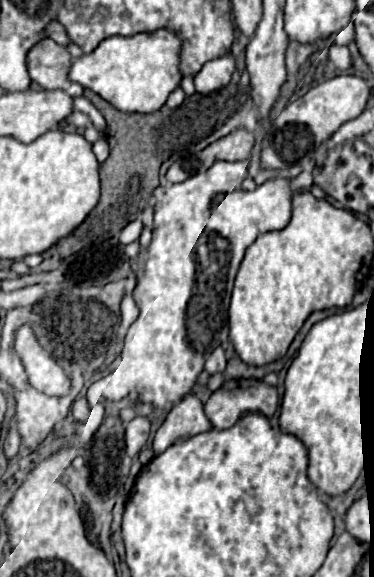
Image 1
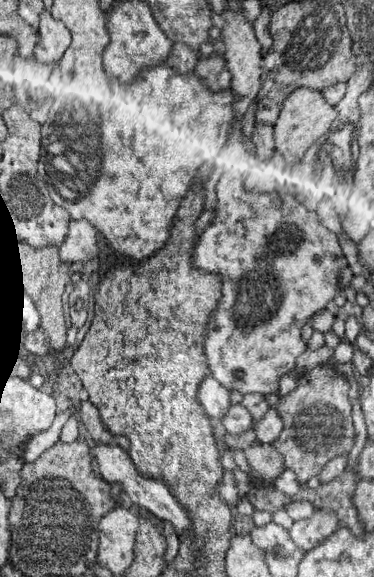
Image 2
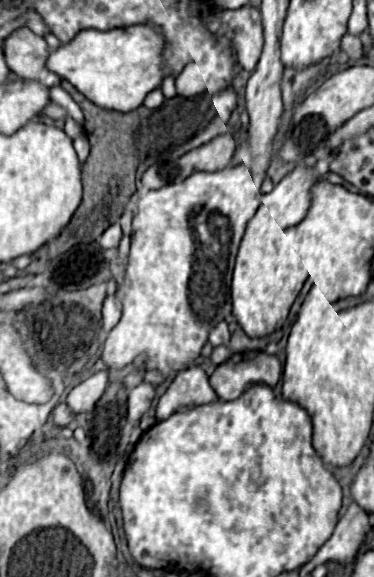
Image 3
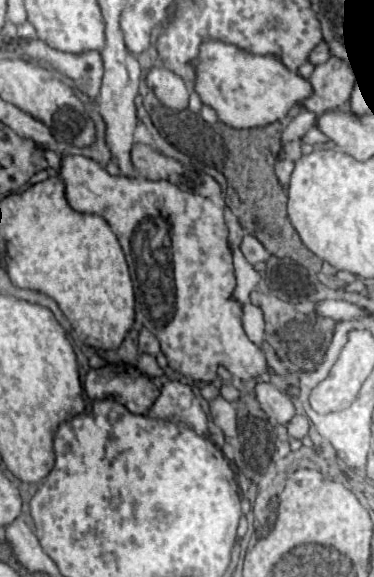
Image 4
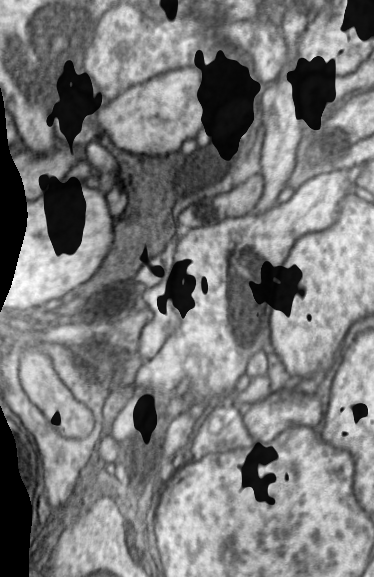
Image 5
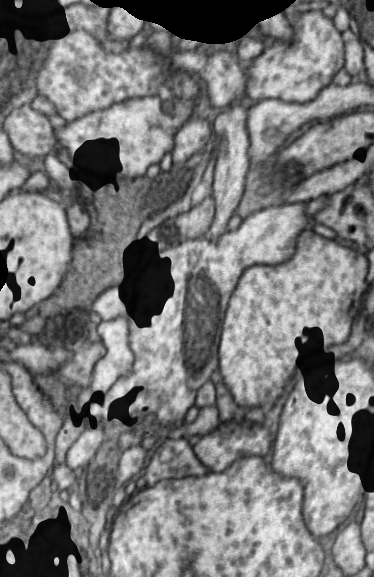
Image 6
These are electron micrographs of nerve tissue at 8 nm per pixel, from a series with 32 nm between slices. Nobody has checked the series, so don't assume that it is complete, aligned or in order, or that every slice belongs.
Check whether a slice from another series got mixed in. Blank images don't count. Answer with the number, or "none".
2

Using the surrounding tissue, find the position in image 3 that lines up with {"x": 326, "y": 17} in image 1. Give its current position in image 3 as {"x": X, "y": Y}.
{"x": 319, "y": 43}

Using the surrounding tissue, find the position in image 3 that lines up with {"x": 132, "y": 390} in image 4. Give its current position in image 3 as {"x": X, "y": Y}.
{"x": 235, "y": 378}

